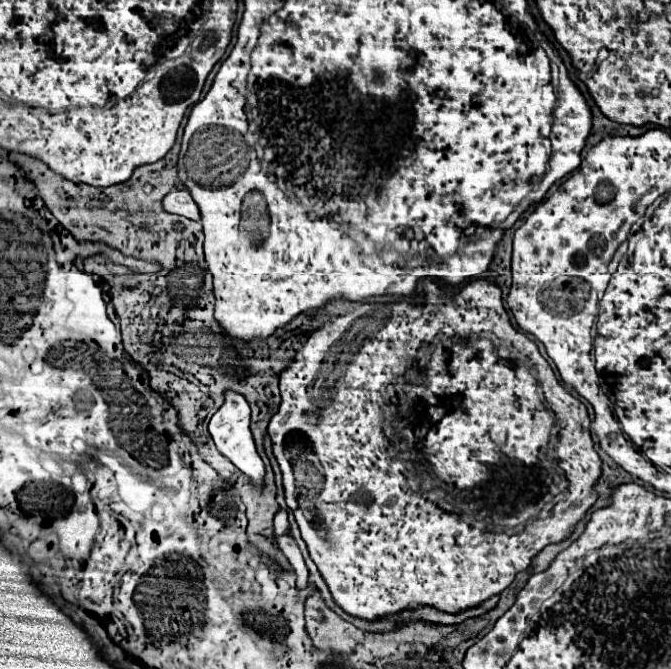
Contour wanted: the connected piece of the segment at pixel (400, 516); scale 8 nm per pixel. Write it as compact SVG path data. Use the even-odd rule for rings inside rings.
M477 279L477 281L471 281L471 283L469 283L469 285L467 285L467 287L463 287L463 289L461 289L461 291L459 291L459 293L455 293L455 297L453 297L453 299L449 299L449 297L447 297L447 295L439 295L439 287L435 287L435 285L433 285L433 283L431 283L431 281L427 281L427 285L423 285L423 291L425 291L425 305L423 305L423 309L425 309L425 311L427 311L427 309L429 309L429 313L419 313L419 317L421 317L421 327L433 327L433 329L437 329L437 331L439 331L439 333L437 333L437 337L429 337L429 335L427 335L427 337L425 337L425 333L421 333L421 331L419 331L419 333L417 333L417 331L407 331L407 333L405 333L405 331L403 331L403 333L399 333L399 331L397 331L397 329L395 329L395 328L401 328L401 327L399 327L399 319L395 319L395 307L397 307L397 305L395 305L395 303L389 303L389 305L377 305L377 303L365 303L365 305L361 305L361 307L359 307L359 309L355 309L355 311L351 311L351 313L347 313L347 315L341 315L341 317L337 317L337 319L333 319L333 321L331 321L331 323L329 323L329 325L323 325L323 327L321 327L321 329L319 329L319 331L315 331L315 333L313 333L313 335L311 335L311 337L309 337L309 339L307 339L307 343L305 343L305 345L303 345L303 347L301 347L301 349L299 349L299 351L297 351L297 355L295 355L295 361L293 361L293 363L291 363L291 365L289 365L289 367L287 367L287 369L285 369L285 371L283 371L283 373L281 373L281 381L279 381L279 387L281 387L281 407L279 407L279 413L277 413L277 415L273 415L273 417L271 417L271 421L269 421L269 429L267 429L267 431L269 431L269 437L271 437L271 441L273 441L273 453L275 453L275 457L277 457L277 461L279 461L279 467L281 467L281 473L283 473L283 487L285 487L285 499L287 499L287 507L289 507L289 509L291 509L291 511L293 511L293 515L295 515L295 521L297 521L297 525L299 525L299 529L301 529L301 535L303 535L303 539L305 539L305 543L307 543L307 549L309 549L309 553L311 553L311 557L313 557L313 561L315 561L315 565L317 565L317 567L319 567L319 571L321 571L321 575L323 575L323 579L325 579L325 581L327 581L327 585L329 585L329 589L331 589L331 593L333 593L333 599L335 599L335 603L337 603L337 605L341 605L341 607L343 607L343 609L345 609L345 611L347 611L347 613L351 613L351 615L357 615L357 617L365 617L365 619L377 619L377 617L383 617L383 615L389 615L389 617L393 617L393 615L395 615L395 613L399 613L399 611L401 611L401 609L403 609L403 607L407 607L407 605L419 605L419 603L431 603L431 605L435 605L435 607L439 607L439 609L443 609L443 611L451 611L451 613L453 613L453 611L461 611L461 609L467 609L467 607L473 607L473 605L479 605L479 603L481 603L481 601L485 601L485 599L489 599L489 597L491 597L491 595L497 595L497 593L501 593L501 591L503 591L503 589L505 589L505 587L509 587L509 585L511 585L511 581L513 581L513 577L515 577L515 575L517 575L517 573L519 573L519 571L525 571L525 569L527 569L527 567L529 567L529 563L531 563L531 557L533 557L533 555L537 555L537 553L539 553L539 551L541 551L541 549L543 549L543 547L545 547L545 545L549 545L549 543L557 543L557 541L561 541L561 539L565 539L565 537L567 537L567 535L569 535L569 533L571 533L571 529L573 529L573 525L575 525L575 523L577 523L577 521L579 521L579 519L581 519L581 517L583 517L583 515L585 515L585 511L587 511L587 509L589 509L589 507L591 507L591 505L593 505L593 503L595 503L595 499L597 499L597 493L595 493L595 491L593 491L593 485L595 485L595 481L597 481L597 477L599 477L599 473L601 473L601 459L599 459L599 455L597 455L597 451L595 451L595 449L593 449L593 443L591 443L591 435L589 435L589 417L587 417L587 409L585 409L585 405L583 405L583 403L581 403L581 401L577 401L577 399L575 399L575 397L571 397L571 395L569 395L569 393L567 393L567 391L565 391L565 389L563 389L563 387L561 387L561 385L559 385L559 383L557 383L557 379L556 379L556 377L555 377L555 374L554 374L554 373L553 373L553 372L552 372L552 374L551 374L551 375L550 375L550 374L549 374L549 377L548 377L548 376L544 376L544 377L539 377L539 375L537 375L537 373L551 373L551 371L545 371L545 369L547 369L547 367L549 367L549 365L547 365L547 363L545 363L545 359L543 359L543 357L541 357L541 355L539 355L539 353L537 353L537 345L535 345L535 343L533 343L533 341L529 341L529 339L527 339L527 337L525 337L525 335L523 335L523 333L519 333L519 331L517 331L517 330L516 330L516 329L515 329L515 328L514 328L514 327L513 327L513 325L511 325L511 321L509 321L509 315L507 315L507 311L505 311L505 307L503 307L503 297L501 297L501 289L499 289L499 287L497 287L497 285L493 285L493 283L489 283L489 281L485 281L485 279ZM431 341L433 341L433 345L431 345L431 347L433 347L433 351L431 351L431 353L429 353L429 357L431 357L431 361L429 361L429 363L427 363L427 362L428 362L428 360L427 360L427 358L425 358L425 357L424 357L424 356L423 356L423 355L422 355L422 354L421 354L421 355L417 355L417 351L418 351L418 352L419 352L419 351L420 351L420 349L421 349L421 346L423 346L423 345L427 345L427 344L429 344L429 343L430 343L430 342L431 342ZM426 363L427 363L427 365L425 365L425 367L423 367L423 375L421 375L421 373L413 373L413 375L411 375L411 377L415 377L415 381L409 381L409 383L407 383L407 385L405 385L405 387L403 387L403 393L399 393L399 398L398 398L398 395L397 395L397 394L396 394L396 393L395 393L395 384L396 384L396 380L397 380L397 379L398 379L398 378L399 378L399 377L401 377L401 376L404 376L404 374L405 374L405 373L408 373L408 371L410 371L410 370L411 370L411 369L412 369L412 368L414 368L414 369L415 369L415 368L416 368L416 369L419 369L419 368L420 368L420 367L421 367L421 366L422 366L422 365L424 365L424 364L426 364ZM397 405L399 405L399 413L395 413L395 417L391 417L391 425L393 425L393 429L395 429L395 437L397 437L397 439L399 439L399 441L407 441L407 443L409 443L409 445L417 445L417 449L419 449L419 461L421 461L421 459L423 459L423 461L429 461L429 463L431 463L431 465L433 465L433 467L435 467L435 475L437 475L437 477L439 477L439 479L441 479L441 481L445 481L445 483L453 483L453 485L455 485L455 487L457 487L457 489L461 489L461 491L463 491L463 495L453 495L453 505L447 505L447 507L449 507L449 509L457 509L457 511L459 511L459 513L463 513L463 515L465 515L465 517L467 517L467 523L469 523L469 525L467 525L467 523L465 523L465 519L463 519L463 515L459 515L459 513L457 513L457 511L445 511L445 509L441 509L441 507L439 507L439 505L437 505L437 503L435 503L435 501L431 501L431 499L427 499L427 497L425 497L425 495L427 495L427 491L425 491L425 489L423 489L423 487L415 487L415 489L411 489L411 487L409 487L409 481L411 481L411 479L413 479L413 475L411 475L411 473L409 473L409 469L407 469L407 465L409 465L409 463L411 463L411 461L407 461L407 459L403 459L403 457L401 457L401 451L399 451L399 449L395 449L395 447L393 447L393 441L389 441L389 439L387 439L387 437L385 437L385 435L383 435L383 423L385 423L385 409L387 409L387 408L389 408L389 407L390 407L390 408L391 408L391 407L397 407ZM555 423L557 423L557 427L559 427L559 433L557 433L557 439L555 439L555 453L557 453L557 461L559 461L559 465L557 465L557 463L555 463L555 457L547 457L547 459L543 459L543 457L538 457L538 455L539 455L539 450L540 450L540 449L541 449L541 448L542 448L542 447L543 447L543 441L549 441L549 437L551 437L551 427L553 427L553 425L555 425ZM485 441L495 441L495 443L499 443L499 445L501 445L501 453L499 453L499 455L489 455L489 453L487 453L487 449L485 449ZM549 507L551 507L551 511L549 511L549 517L545 517L545 519L541 519L541 517L537 517L537 515L539 515L539 513L541 513L541 511L545 511L545 509L549 509ZM471 525L479 525L479 527L495 527L495 529L503 529L503 531L507 531L507 533L503 533L503 531L493 531L493 529L477 529L477 527L471 527Z

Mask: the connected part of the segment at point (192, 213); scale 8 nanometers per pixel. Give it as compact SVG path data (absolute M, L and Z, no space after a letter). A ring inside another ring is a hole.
M171 189L171 191L163 197L163 209L169 211L169 213L183 215L183 217L193 219L193 221L199 219L197 203L193 201L193 197L189 195L187 189Z

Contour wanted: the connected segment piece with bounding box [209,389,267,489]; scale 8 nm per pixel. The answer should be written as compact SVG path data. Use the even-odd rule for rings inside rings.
M227 389L223 393L223 397L225 397L223 405L211 417L209 433L211 433L219 453L223 457L227 457L243 475L247 475L253 487L263 489L265 487L265 473L267 473L267 469L265 469L265 463L263 463L263 459L261 459L261 455L257 451L257 445L255 445L255 439L253 439L253 433L251 433L251 427L249 427L249 423L251 423L249 403L247 403L247 399L241 393L233 391L233 389Z

